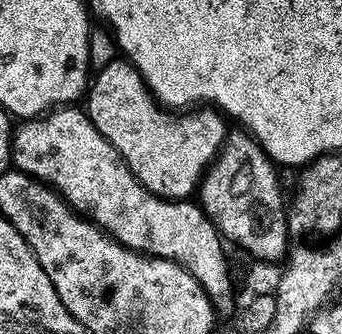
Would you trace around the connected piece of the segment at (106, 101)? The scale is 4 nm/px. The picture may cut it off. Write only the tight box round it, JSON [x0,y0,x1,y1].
[84,57,228,200]

